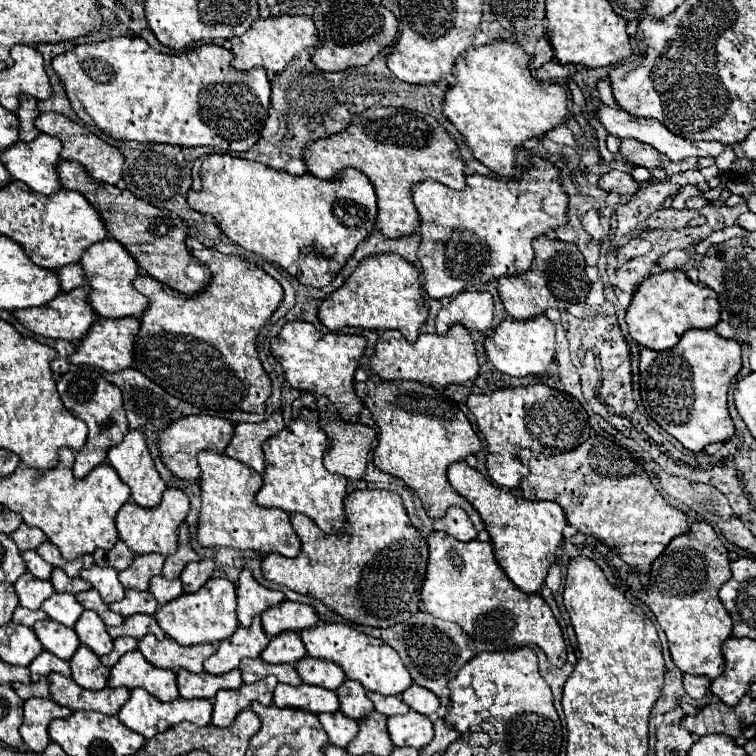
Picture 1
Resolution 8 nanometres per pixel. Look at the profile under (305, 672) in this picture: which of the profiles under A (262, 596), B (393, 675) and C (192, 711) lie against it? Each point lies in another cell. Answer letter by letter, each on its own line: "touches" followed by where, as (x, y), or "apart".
A: apart
B: touches (329, 661)
C: apart

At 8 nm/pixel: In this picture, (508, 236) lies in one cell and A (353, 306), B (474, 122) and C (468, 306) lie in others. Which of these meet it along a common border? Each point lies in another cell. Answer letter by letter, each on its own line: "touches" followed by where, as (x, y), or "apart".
A: touches (421, 281)
B: touches (511, 177)
C: touches (460, 293)

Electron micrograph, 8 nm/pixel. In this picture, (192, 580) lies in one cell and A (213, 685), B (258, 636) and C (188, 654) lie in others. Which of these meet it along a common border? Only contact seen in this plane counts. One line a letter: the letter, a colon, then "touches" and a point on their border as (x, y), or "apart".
A: apart
B: apart
C: apart

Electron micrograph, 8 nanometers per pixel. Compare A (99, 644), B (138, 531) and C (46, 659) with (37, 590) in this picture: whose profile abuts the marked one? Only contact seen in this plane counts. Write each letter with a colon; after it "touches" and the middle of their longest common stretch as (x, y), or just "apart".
A: apart
B: apart
C: apart

